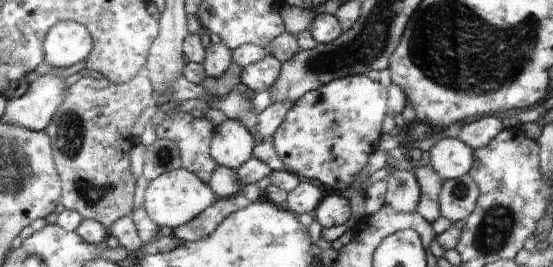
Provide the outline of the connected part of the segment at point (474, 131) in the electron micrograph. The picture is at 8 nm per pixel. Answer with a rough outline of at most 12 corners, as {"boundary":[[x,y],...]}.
{"boundary":[[500,116],[467,121],[456,137],[472,149],[488,146],[503,129]]}

